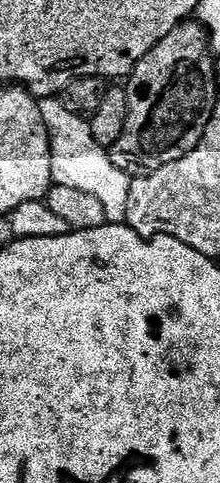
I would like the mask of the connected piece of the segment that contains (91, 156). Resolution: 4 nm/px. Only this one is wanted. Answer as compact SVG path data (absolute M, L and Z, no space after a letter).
M44 97L39 100L42 121L48 130L52 150L52 181L55 185L66 185L66 189L82 189L98 197L106 209L109 223L124 223L126 201L130 201L130 185L133 176L127 175L114 165L111 154L94 141L92 124L83 115L70 113L59 98Z

